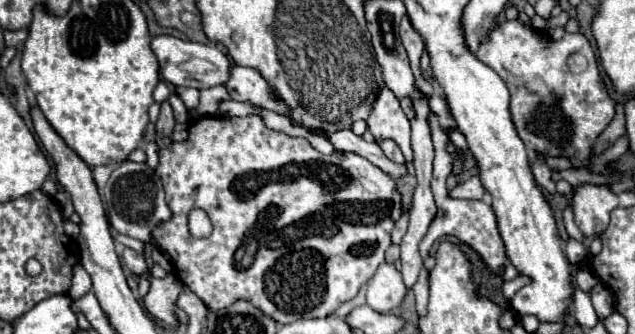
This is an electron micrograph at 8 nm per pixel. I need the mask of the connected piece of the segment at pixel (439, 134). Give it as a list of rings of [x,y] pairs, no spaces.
[[[429,113],[427,123],[431,127],[431,139],[433,139],[433,147],[435,147],[435,161],[433,161],[433,179],[431,179],[431,189],[433,189],[433,197],[437,203],[437,217],[433,219],[425,239],[421,241],[421,255],[427,255],[431,245],[443,237],[443,235],[451,235],[457,237],[461,243],[467,243],[475,253],[479,253],[481,261],[485,263],[489,273],[499,273],[499,269],[505,265],[507,255],[505,255],[505,245],[503,239],[499,235],[497,229],[497,219],[491,211],[491,205],[487,205],[485,201],[465,201],[465,199],[451,199],[447,197],[447,187],[445,187],[445,179],[449,177],[449,171],[453,171],[453,157],[447,151],[447,143],[449,143],[449,133],[447,129],[441,125],[439,117],[435,113]]]

